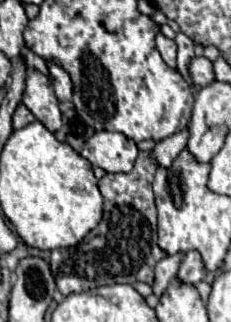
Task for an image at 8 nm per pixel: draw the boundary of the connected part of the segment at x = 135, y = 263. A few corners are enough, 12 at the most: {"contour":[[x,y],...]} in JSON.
{"contour":[[155,167],[99,181],[101,223],[51,251],[57,291],[153,285]]}

